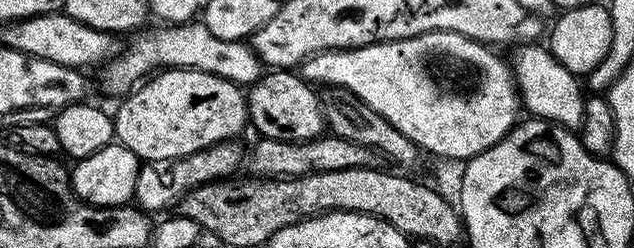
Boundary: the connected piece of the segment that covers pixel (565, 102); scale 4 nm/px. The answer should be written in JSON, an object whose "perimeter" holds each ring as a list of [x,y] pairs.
{"perimeter":[[[544,44],[522,45],[511,60],[513,79],[517,82],[519,101],[522,106],[534,109],[538,118],[562,125],[565,129],[580,130],[585,110],[585,97],[581,93],[578,74],[560,65]]]}

